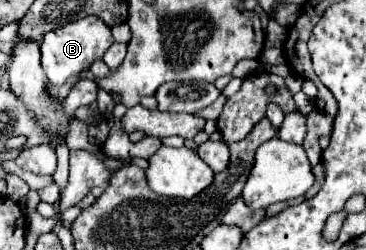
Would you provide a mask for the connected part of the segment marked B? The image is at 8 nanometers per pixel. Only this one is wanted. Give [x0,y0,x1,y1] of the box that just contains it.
[41,17,113,85]

